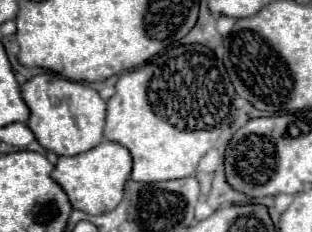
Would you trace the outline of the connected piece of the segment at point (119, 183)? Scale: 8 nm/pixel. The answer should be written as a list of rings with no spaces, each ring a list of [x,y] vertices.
[[[105,140],[89,152],[61,156],[53,170],[53,178],[59,182],[59,186],[63,186],[75,210],[83,210],[87,214],[105,214],[117,208],[123,200],[123,186],[131,178],[131,154],[125,146]]]

